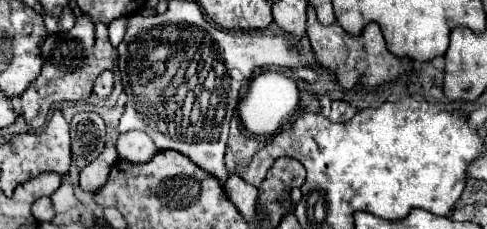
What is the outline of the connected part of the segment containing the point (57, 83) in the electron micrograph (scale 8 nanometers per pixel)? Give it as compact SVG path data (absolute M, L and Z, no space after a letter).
M78 16L72 30L62 34L48 34L40 48L42 56L42 72L40 76L20 94L22 116L32 128L44 126L48 116L48 108L58 100L88 100L92 94L92 84L102 70L112 68L112 44L110 44L110 60L96 58L96 30L94 22L88 16Z

